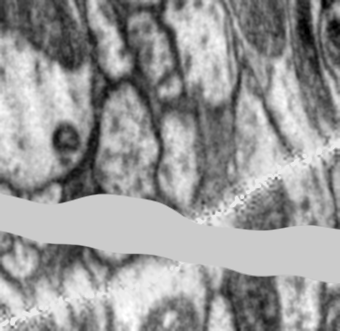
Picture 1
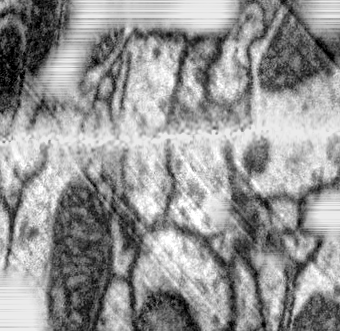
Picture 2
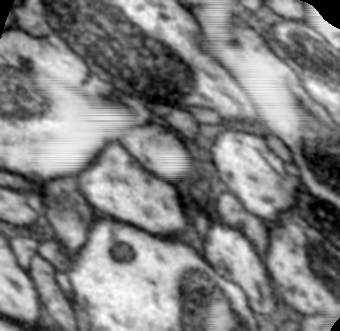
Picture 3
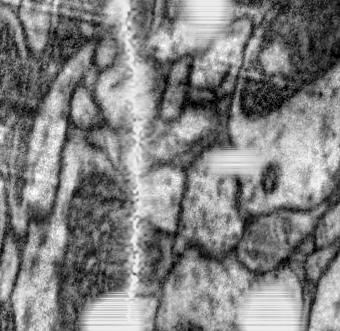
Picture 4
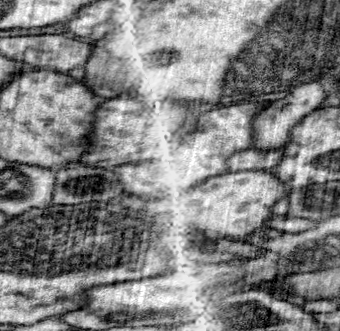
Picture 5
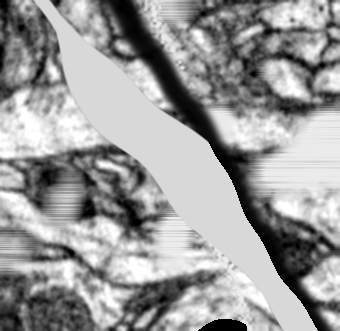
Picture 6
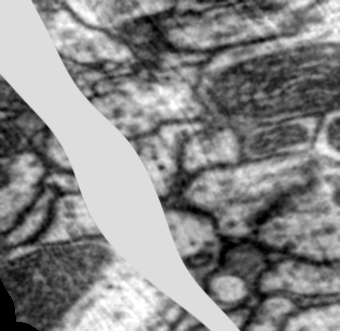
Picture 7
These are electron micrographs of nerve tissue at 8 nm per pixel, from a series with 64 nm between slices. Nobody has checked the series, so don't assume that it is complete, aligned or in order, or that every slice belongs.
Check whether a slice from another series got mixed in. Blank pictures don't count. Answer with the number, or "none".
6

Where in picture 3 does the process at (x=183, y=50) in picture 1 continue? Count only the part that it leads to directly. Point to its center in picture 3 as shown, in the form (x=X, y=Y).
(x=265, y=191)

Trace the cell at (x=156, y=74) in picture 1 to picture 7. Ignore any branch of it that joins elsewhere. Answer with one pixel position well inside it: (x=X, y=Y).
(x=55, y=178)

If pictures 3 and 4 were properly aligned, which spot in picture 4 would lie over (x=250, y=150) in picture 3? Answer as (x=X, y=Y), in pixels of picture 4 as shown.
(x=117, y=92)

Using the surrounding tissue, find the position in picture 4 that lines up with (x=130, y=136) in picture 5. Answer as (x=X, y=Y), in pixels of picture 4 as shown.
(x=205, y=222)

